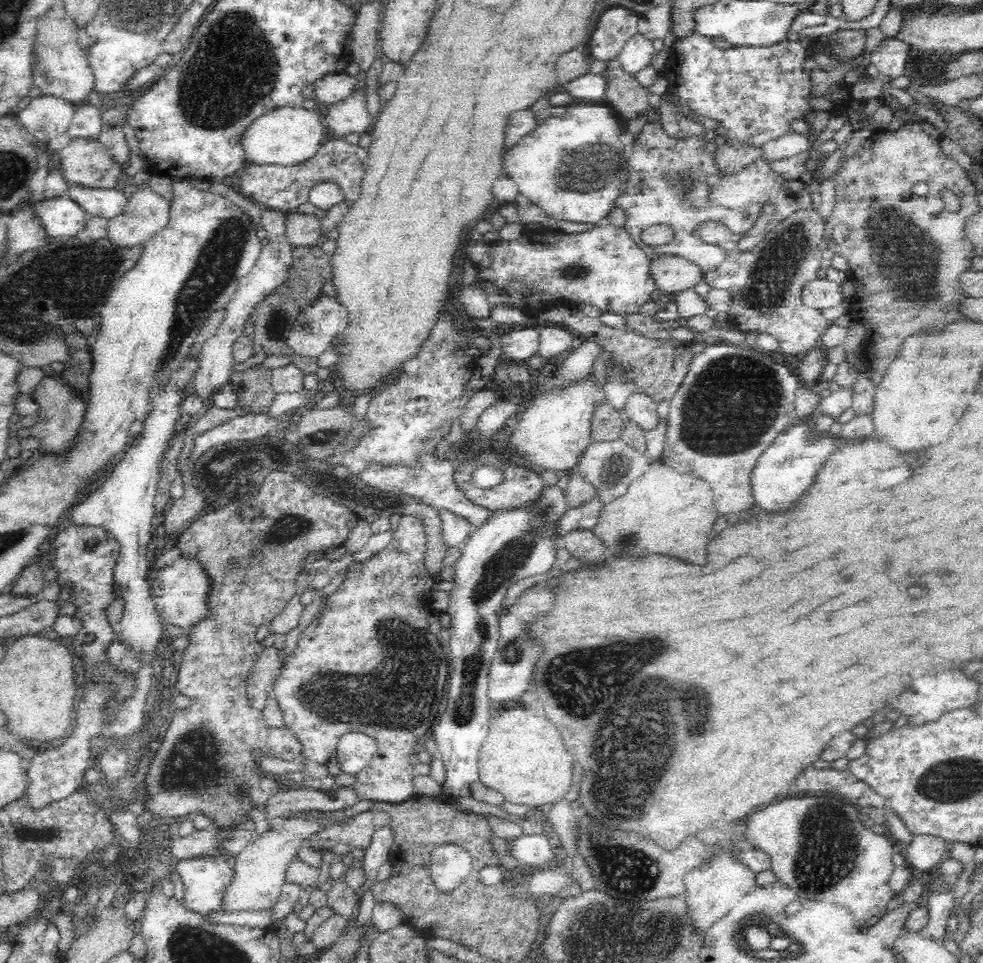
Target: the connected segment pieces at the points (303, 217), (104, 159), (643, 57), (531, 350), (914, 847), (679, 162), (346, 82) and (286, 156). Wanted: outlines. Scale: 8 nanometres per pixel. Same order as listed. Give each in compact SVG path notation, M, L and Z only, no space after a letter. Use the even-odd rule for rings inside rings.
M288 212L285 222L285 240L293 247L313 247L325 237L320 220L314 215Z
M74 140L63 148L55 157L60 168L62 168L64 180L74 183L78 187L96 189L114 189L120 180L123 168L115 163L110 152L99 144L99 142L86 142L84 140Z
M638 33L626 41L615 60L626 73L635 75L651 64L652 56L655 55L652 43L649 38Z
M534 323L519 331L513 330L502 335L500 338L500 344L502 344L500 358L509 363L518 363L536 355L539 349L538 336L539 326Z
M915 836L908 847L904 848L906 863L912 863L912 866L920 872L928 872L948 856L948 845L940 837Z
M661 120L658 122L654 125L646 123L641 134L634 137L632 154L627 156L623 194L616 200L616 207L624 210L627 216L623 228L651 261L666 255L681 256L698 264L702 273L709 272L724 262L726 252L704 242L697 235L700 225L709 220L722 223L730 232L742 235L737 244L740 251L752 252L764 238L764 234L755 235L753 231L766 206L771 206L775 211L767 230L798 211L794 185L774 173L765 161L756 160L740 173L724 175L724 171L716 165L716 154L704 152L707 145L704 140L699 137L672 137L664 131ZM654 224L668 224L674 230L674 239L658 247L642 242L642 231Z
M345 72L320 77L313 84L313 92L316 94L316 101L331 106L342 102L360 87L361 76L352 76Z
M280 107L264 112L248 125L241 137L245 161L258 165L295 166L309 160L321 148L325 129L316 108Z

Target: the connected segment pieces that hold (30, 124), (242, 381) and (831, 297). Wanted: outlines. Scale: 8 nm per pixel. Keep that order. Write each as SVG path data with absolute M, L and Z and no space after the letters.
M42 95L32 99L24 108L18 110L16 119L38 142L65 134L70 127L76 105L52 95Z
M252 367L241 372L232 371L229 385L238 395L240 408L258 410L272 404L274 400L270 368Z
M827 279L814 280L803 286L801 299L810 310L822 311L824 308L838 306L844 301L843 288L840 283Z

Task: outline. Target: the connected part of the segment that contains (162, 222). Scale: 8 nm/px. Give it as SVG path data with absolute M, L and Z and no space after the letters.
M150 187L145 190L131 188L127 197L127 204L122 214L116 216L116 218L111 218L107 224L107 237L114 246L142 245L146 238L154 236L156 232L160 232L168 224L169 201L158 195Z

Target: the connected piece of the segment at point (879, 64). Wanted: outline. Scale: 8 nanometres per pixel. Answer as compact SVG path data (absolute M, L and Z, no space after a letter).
M887 37L871 52L871 63L878 68L882 76L898 78L905 72L910 50L911 47L904 41Z

